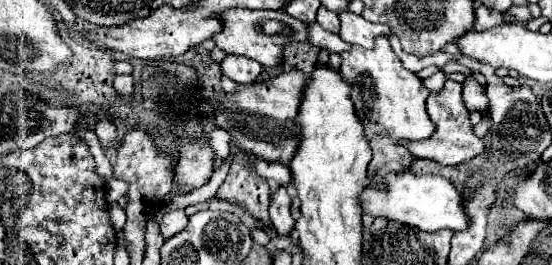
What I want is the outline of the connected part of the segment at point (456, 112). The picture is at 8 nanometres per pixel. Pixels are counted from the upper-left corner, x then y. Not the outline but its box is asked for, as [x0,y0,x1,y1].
[407,80,485,166]

